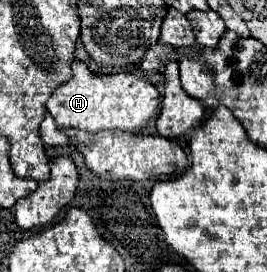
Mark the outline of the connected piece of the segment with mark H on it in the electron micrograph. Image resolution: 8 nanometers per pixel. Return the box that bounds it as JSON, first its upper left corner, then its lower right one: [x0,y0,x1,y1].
[47,63,159,131]

